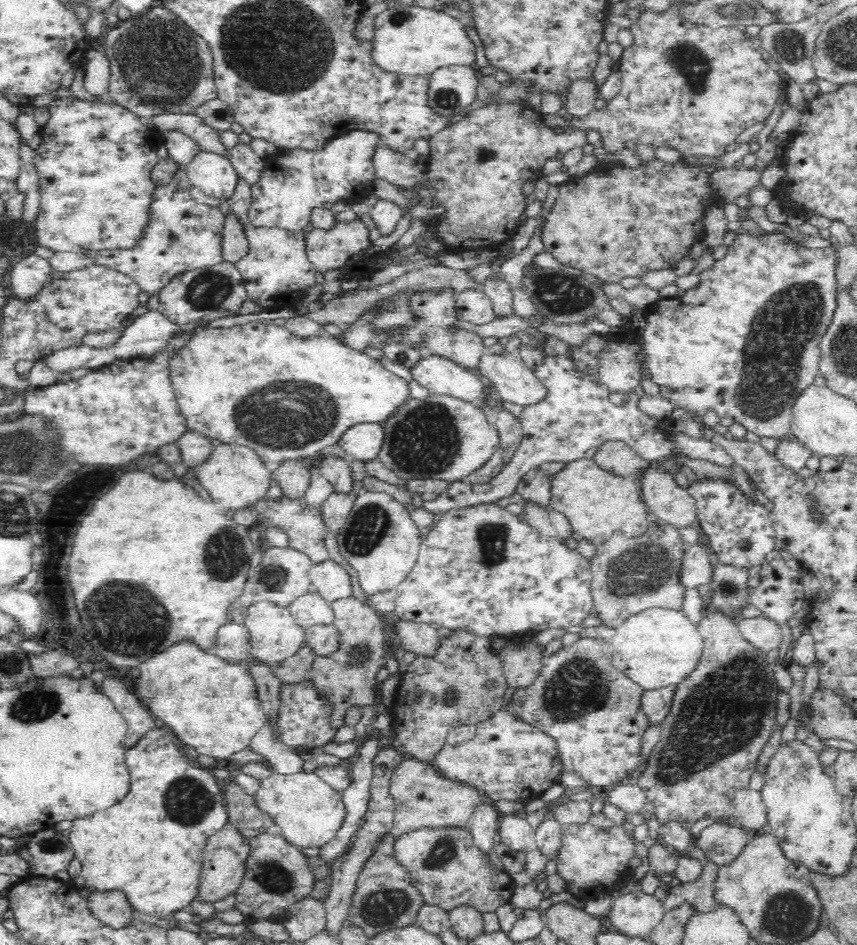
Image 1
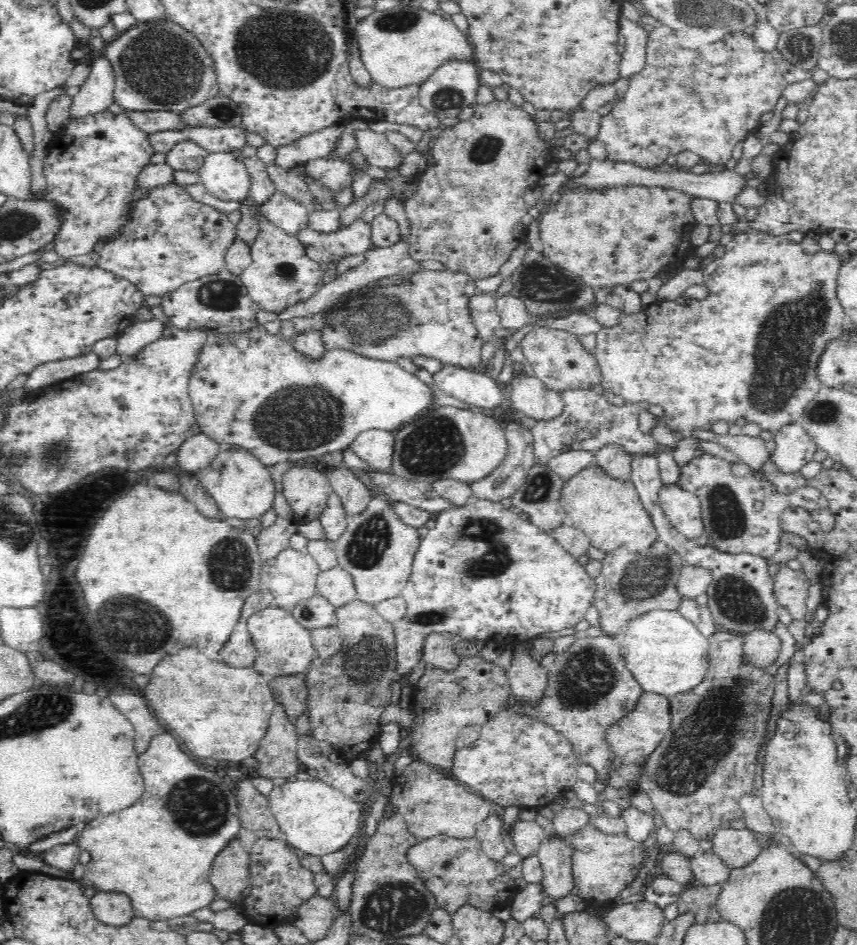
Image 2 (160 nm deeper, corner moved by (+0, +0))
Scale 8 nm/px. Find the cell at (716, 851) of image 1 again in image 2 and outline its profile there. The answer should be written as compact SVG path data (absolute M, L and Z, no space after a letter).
M740 824L718 828L708 839L712 842L711 851L730 870L750 864L762 850L755 833Z

